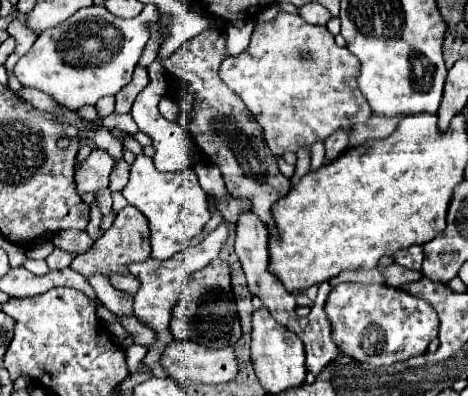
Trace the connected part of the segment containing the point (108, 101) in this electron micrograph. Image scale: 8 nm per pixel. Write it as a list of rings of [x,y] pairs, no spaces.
[[[105,96],[96,103],[96,110],[98,116],[103,118],[113,113],[115,109],[115,96]]]

